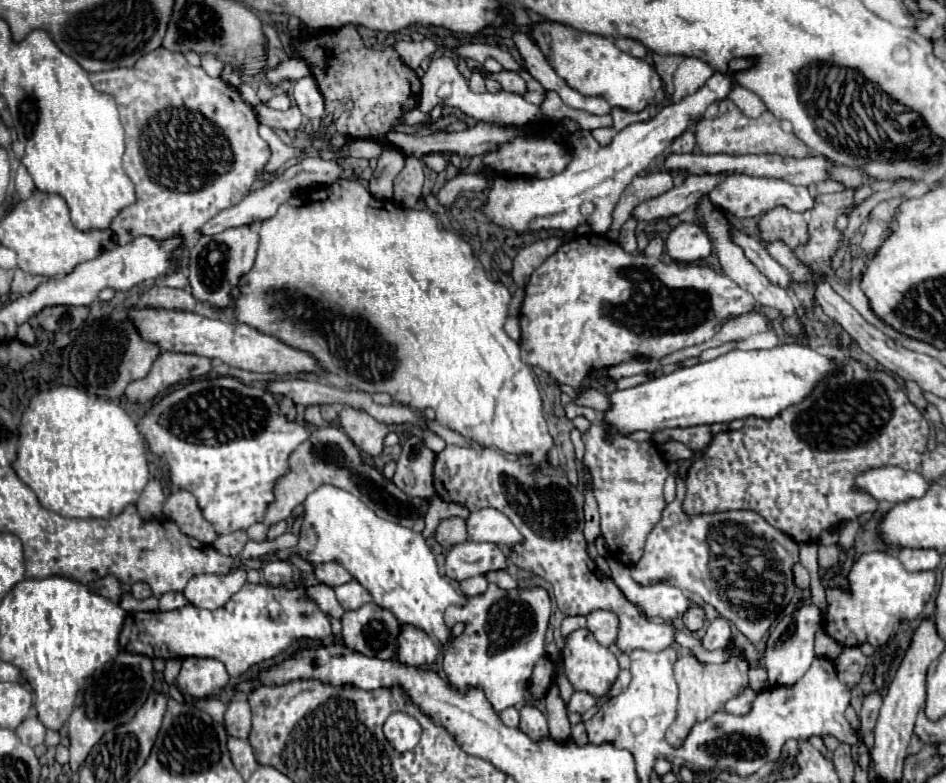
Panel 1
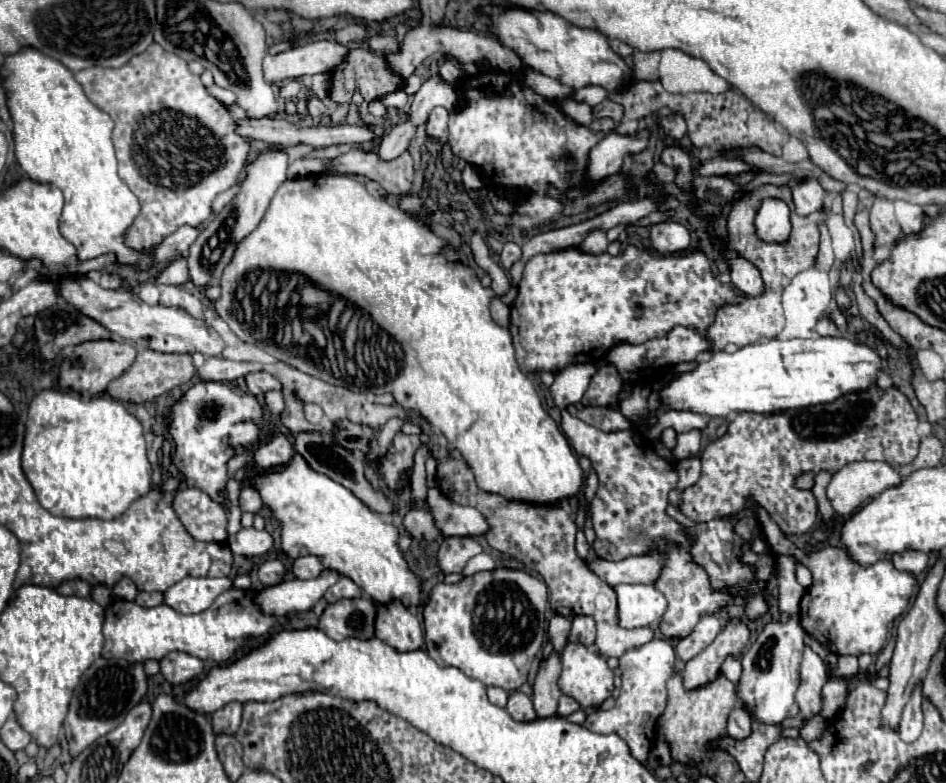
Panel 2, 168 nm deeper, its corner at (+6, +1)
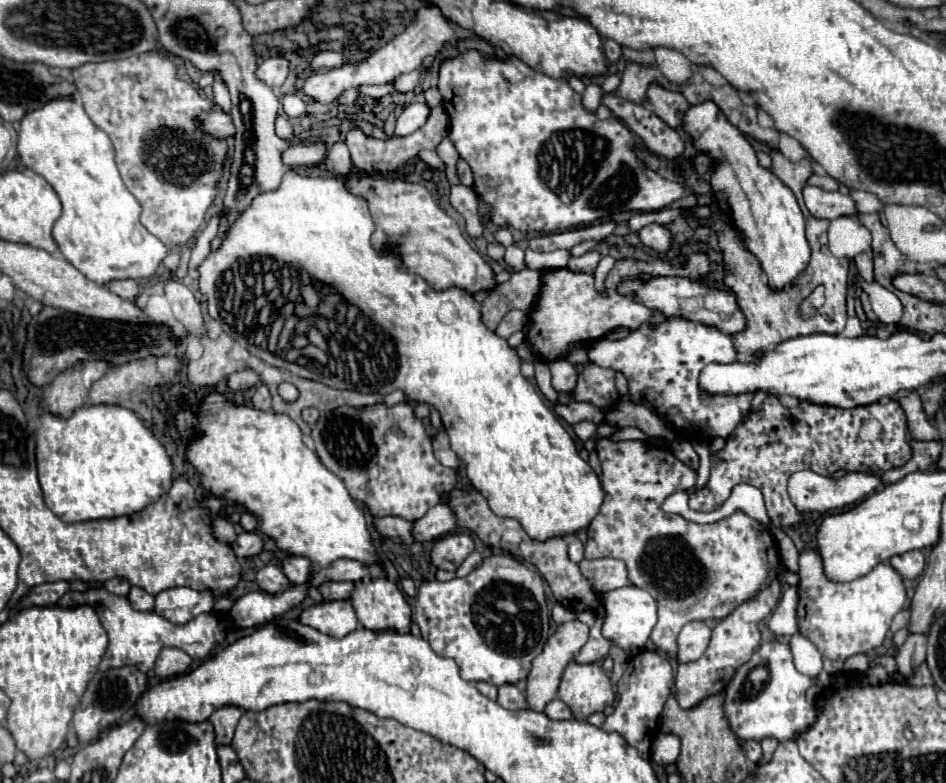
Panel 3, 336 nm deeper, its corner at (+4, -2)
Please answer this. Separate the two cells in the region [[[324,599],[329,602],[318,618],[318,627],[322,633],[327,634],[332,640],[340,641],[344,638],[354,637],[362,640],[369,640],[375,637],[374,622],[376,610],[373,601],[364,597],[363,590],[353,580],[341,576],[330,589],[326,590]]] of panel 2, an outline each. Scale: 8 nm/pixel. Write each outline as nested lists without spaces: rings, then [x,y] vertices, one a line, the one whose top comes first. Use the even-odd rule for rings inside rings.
[[[341,576],[338,582],[335,582],[333,586],[330,586],[330,589],[326,590],[324,594],[324,599],[327,602],[336,602],[341,598],[360,598],[363,597],[363,590],[355,584],[353,580],[346,576]]]
[[[369,597],[341,598],[326,605],[318,618],[318,627],[332,640],[375,637],[376,610]]]

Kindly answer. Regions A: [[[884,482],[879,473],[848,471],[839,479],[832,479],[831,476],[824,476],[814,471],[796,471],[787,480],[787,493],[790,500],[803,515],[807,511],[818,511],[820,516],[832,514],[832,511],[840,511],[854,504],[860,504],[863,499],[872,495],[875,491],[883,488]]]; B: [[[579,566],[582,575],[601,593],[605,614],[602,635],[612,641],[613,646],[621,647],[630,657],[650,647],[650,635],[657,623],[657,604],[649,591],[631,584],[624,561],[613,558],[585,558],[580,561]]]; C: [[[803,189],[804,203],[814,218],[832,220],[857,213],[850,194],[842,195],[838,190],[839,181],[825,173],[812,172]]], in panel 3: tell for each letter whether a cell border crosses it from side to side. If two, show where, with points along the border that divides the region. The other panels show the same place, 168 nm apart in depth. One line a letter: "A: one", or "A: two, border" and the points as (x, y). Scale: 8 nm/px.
A: one
B: two, border (631, 584), (620, 586), (601, 594)
C: two, border (807, 184), (821, 186), (826, 190), (838, 191)

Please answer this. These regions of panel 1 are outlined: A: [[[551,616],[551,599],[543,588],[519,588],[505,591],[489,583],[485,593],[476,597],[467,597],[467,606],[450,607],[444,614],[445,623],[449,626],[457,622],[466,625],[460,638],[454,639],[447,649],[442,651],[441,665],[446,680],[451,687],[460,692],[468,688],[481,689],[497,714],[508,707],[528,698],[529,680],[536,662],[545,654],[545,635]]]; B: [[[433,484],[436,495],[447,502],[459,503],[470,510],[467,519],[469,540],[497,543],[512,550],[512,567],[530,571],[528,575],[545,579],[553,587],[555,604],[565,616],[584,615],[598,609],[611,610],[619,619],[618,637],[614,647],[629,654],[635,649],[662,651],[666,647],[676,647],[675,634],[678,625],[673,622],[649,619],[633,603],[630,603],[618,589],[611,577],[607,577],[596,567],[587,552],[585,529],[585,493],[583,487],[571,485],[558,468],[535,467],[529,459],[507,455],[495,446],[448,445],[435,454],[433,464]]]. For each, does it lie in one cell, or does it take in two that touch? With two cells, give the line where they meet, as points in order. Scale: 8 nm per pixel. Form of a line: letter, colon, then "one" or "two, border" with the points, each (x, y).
A: one
B: two, border (470, 512), (485, 507), (499, 510), (524, 538), (522, 543), (511, 548)

